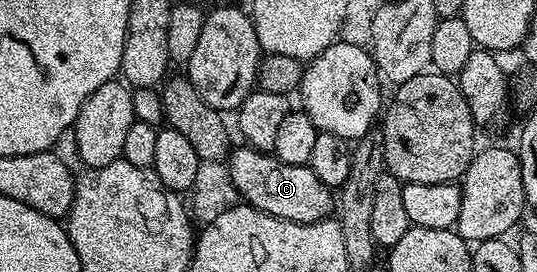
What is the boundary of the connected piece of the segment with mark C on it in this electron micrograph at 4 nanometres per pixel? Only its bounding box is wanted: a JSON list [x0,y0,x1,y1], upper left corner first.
[228,144,336,224]

